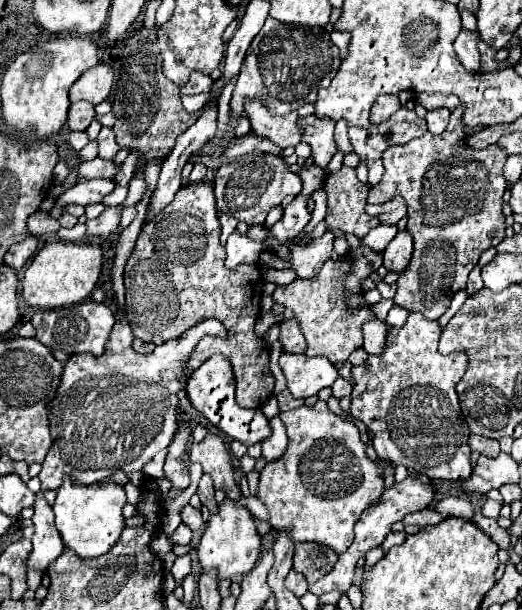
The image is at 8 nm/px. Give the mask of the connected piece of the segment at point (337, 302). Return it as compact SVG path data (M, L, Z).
M359 247L349 251L341 259L329 259L323 263L319 275L313 279L295 279L285 287L277 287L273 301L285 305L295 313L295 319L301 325L307 349L307 357L323 355L331 363L347 361L353 351L363 347L363 323L375 319L371 305L363 299L365 289L361 287L363 279L375 273L383 265L383 255L369 247Z

